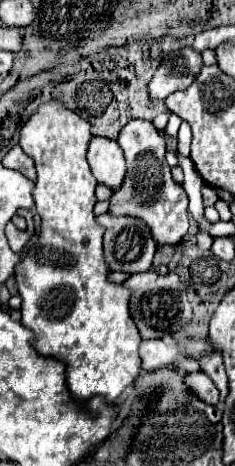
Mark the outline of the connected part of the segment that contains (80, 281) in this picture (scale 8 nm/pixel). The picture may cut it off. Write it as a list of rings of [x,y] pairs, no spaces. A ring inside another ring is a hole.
[[[52,99],[40,103],[40,107],[24,121],[20,129],[20,147],[26,155],[36,161],[36,187],[34,187],[34,203],[36,211],[42,217],[42,235],[38,245],[28,251],[18,265],[18,291],[22,297],[22,325],[34,331],[32,345],[44,357],[60,359],[66,365],[66,385],[70,389],[72,399],[82,405],[88,399],[100,395],[106,403],[112,403],[128,385],[134,383],[140,373],[140,335],[134,327],[134,321],[128,313],[128,297],[126,287],[118,283],[110,283],[106,279],[108,267],[102,259],[102,227],[94,221],[94,189],[96,179],[90,173],[86,161],[86,149],[90,143],[90,123],[80,117],[76,111],[68,109],[64,101]]]

